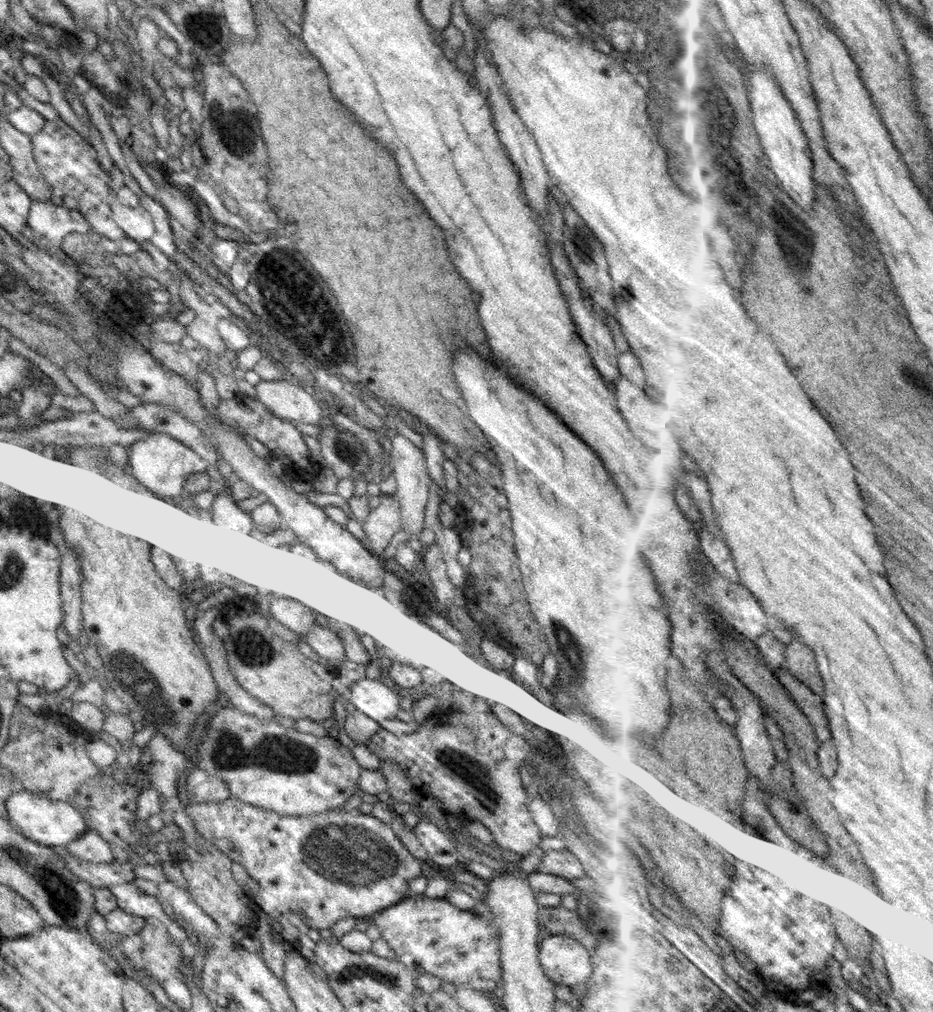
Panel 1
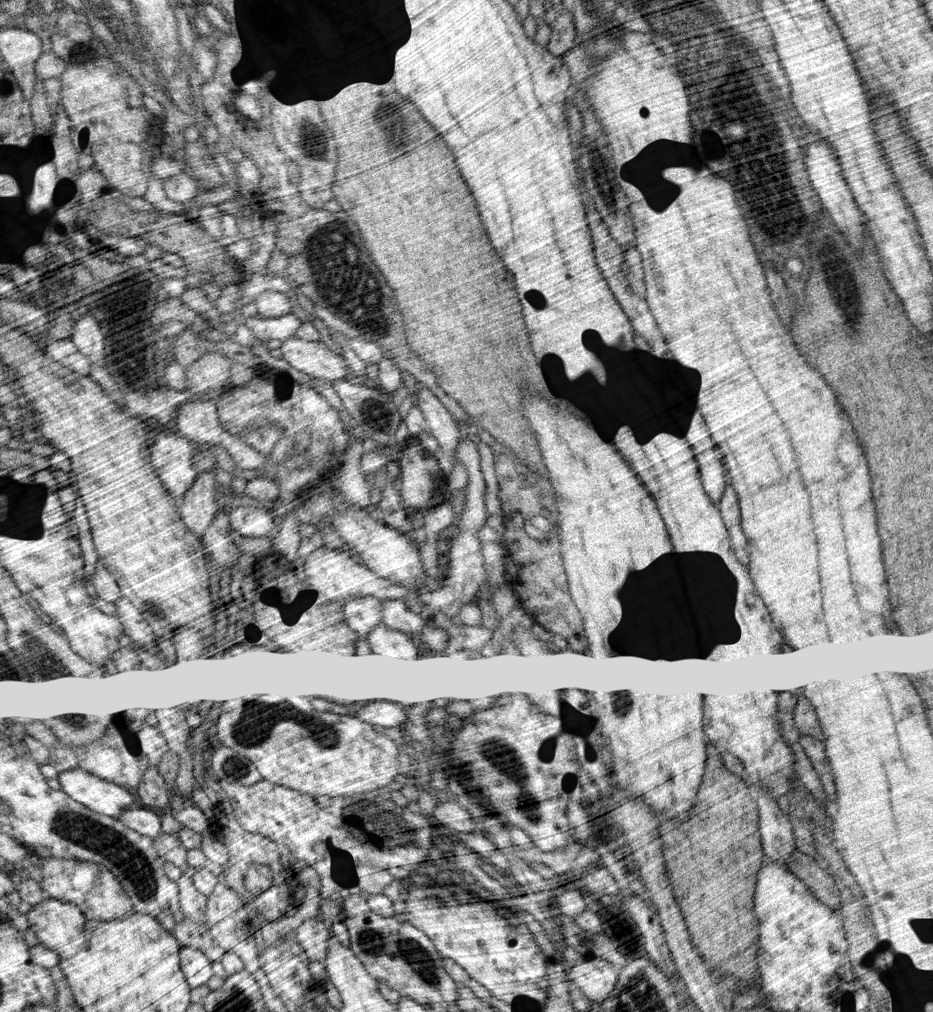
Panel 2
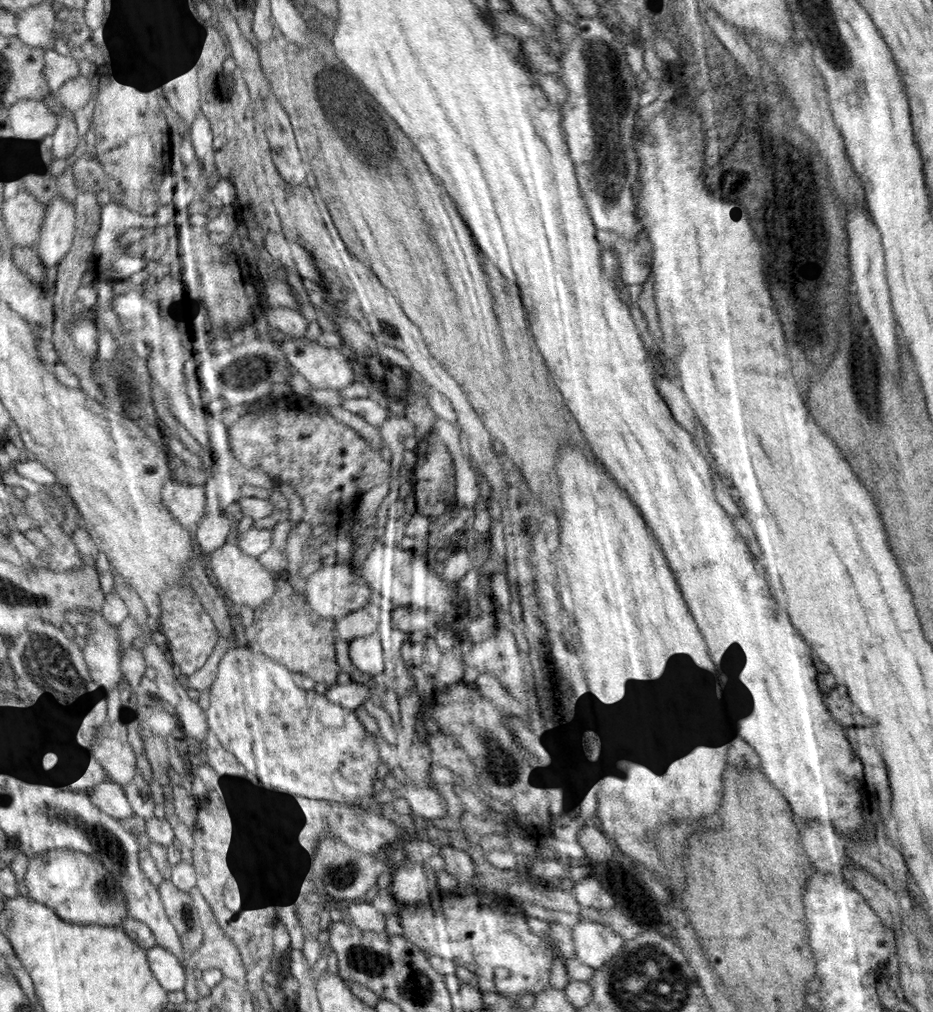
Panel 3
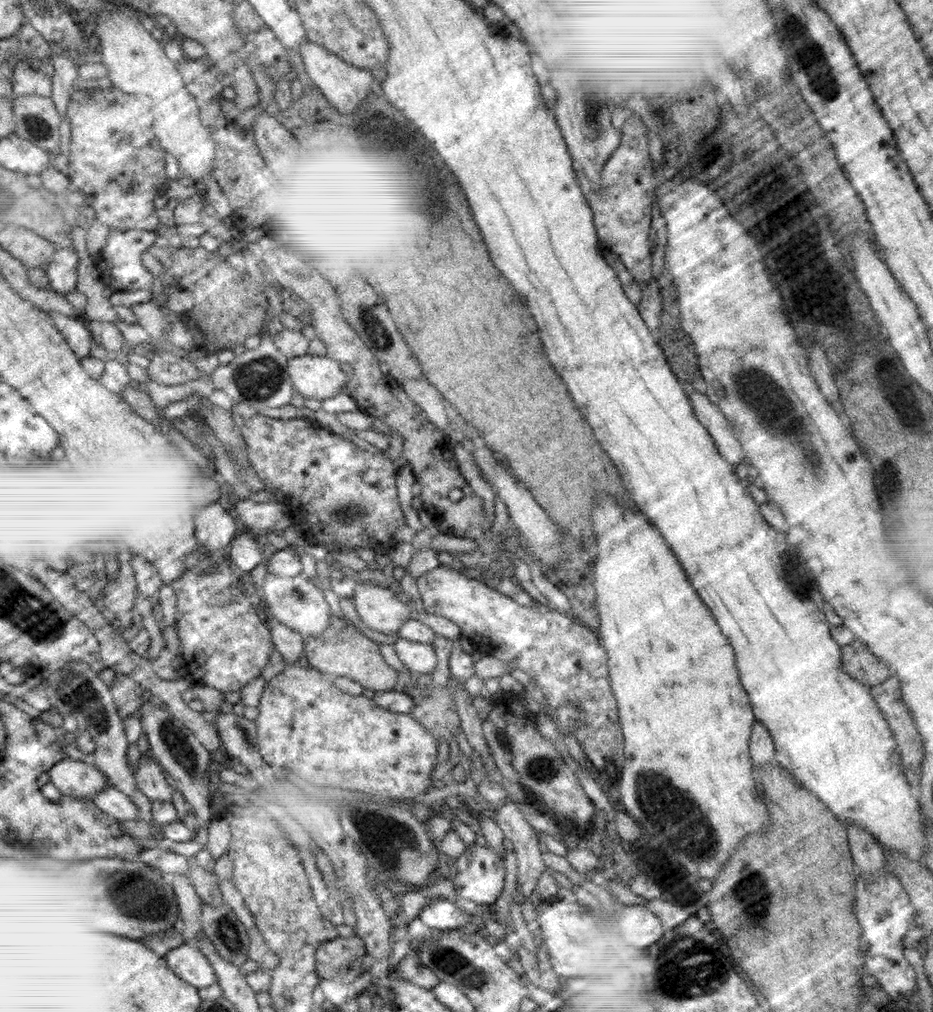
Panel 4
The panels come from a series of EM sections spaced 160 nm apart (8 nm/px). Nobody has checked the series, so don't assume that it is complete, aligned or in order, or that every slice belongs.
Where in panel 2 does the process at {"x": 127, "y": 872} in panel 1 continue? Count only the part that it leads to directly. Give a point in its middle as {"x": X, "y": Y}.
{"x": 169, "y": 847}

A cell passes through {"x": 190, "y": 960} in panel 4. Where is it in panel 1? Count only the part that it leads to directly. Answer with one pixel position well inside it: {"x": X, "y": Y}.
{"x": 140, "y": 1007}

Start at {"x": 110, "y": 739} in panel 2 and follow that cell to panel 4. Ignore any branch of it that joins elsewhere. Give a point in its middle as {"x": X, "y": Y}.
{"x": 149, "y": 776}

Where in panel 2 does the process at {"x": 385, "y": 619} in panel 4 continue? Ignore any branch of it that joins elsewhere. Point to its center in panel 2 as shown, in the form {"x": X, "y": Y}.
{"x": 331, "y": 573}

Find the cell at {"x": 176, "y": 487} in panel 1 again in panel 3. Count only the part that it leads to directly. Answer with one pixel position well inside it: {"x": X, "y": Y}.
{"x": 186, "y": 502}

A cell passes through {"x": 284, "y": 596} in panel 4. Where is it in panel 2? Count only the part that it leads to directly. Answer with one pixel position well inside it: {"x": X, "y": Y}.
{"x": 216, "y": 540}

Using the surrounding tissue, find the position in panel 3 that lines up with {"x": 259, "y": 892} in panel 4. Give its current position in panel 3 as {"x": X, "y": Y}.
{"x": 215, "y": 893}

